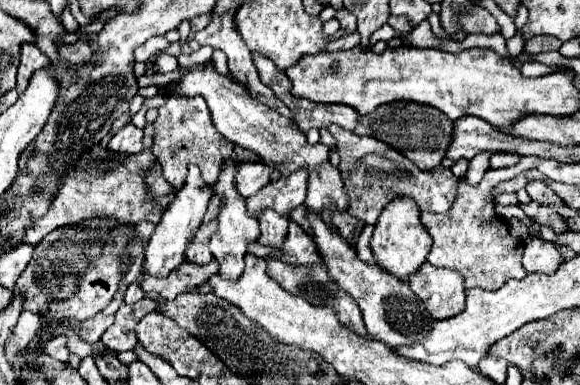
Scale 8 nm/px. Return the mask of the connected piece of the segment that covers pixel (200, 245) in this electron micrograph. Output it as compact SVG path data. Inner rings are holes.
M217 219L203 221L199 225L195 237L191 239L191 243L189 243L187 251L185 251L185 261L203 265L203 263L209 263L213 259L213 255L209 251L209 237L211 237L211 233L215 233L215 225L217 225Z

